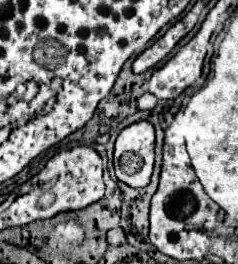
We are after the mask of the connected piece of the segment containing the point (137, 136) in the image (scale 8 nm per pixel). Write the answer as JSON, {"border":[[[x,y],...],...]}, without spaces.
{"border":[[[146,120],[126,126],[114,146],[116,178],[132,188],[150,184],[154,168],[154,126]]]}

